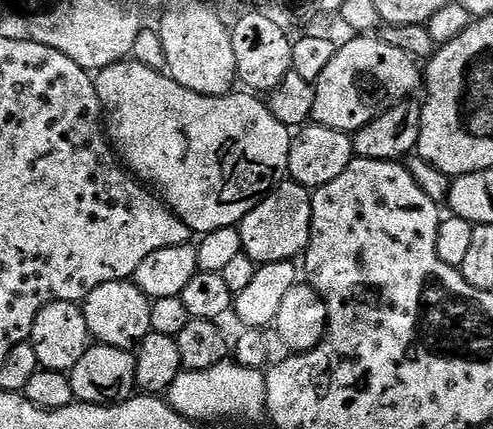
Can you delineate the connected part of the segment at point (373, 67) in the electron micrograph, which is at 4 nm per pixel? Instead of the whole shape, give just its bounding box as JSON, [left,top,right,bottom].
[312,37,422,133]

